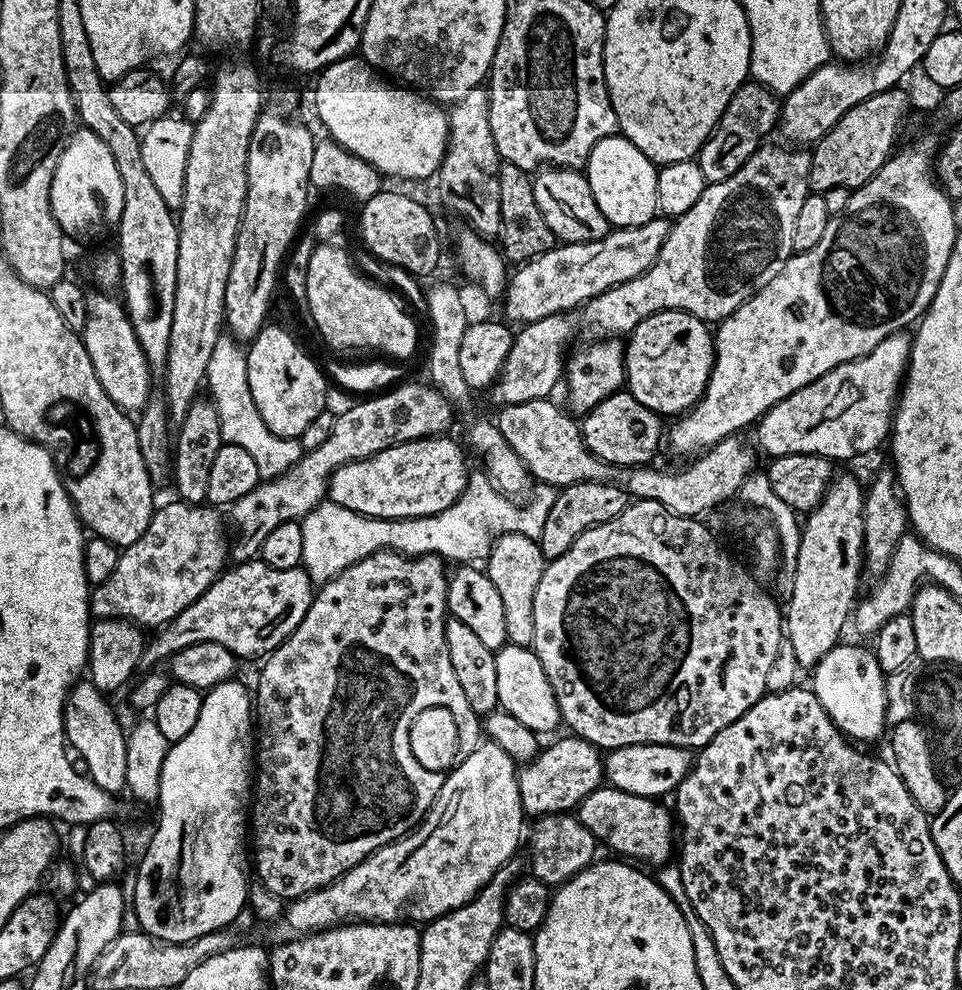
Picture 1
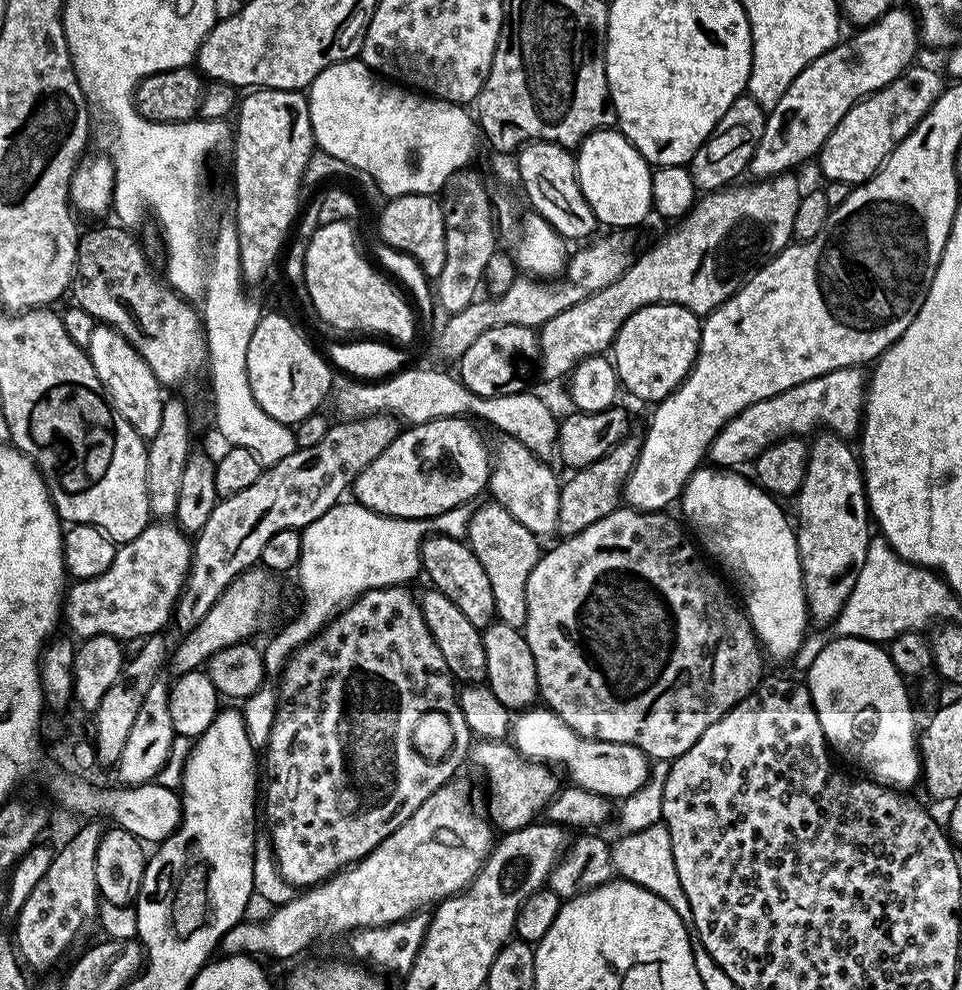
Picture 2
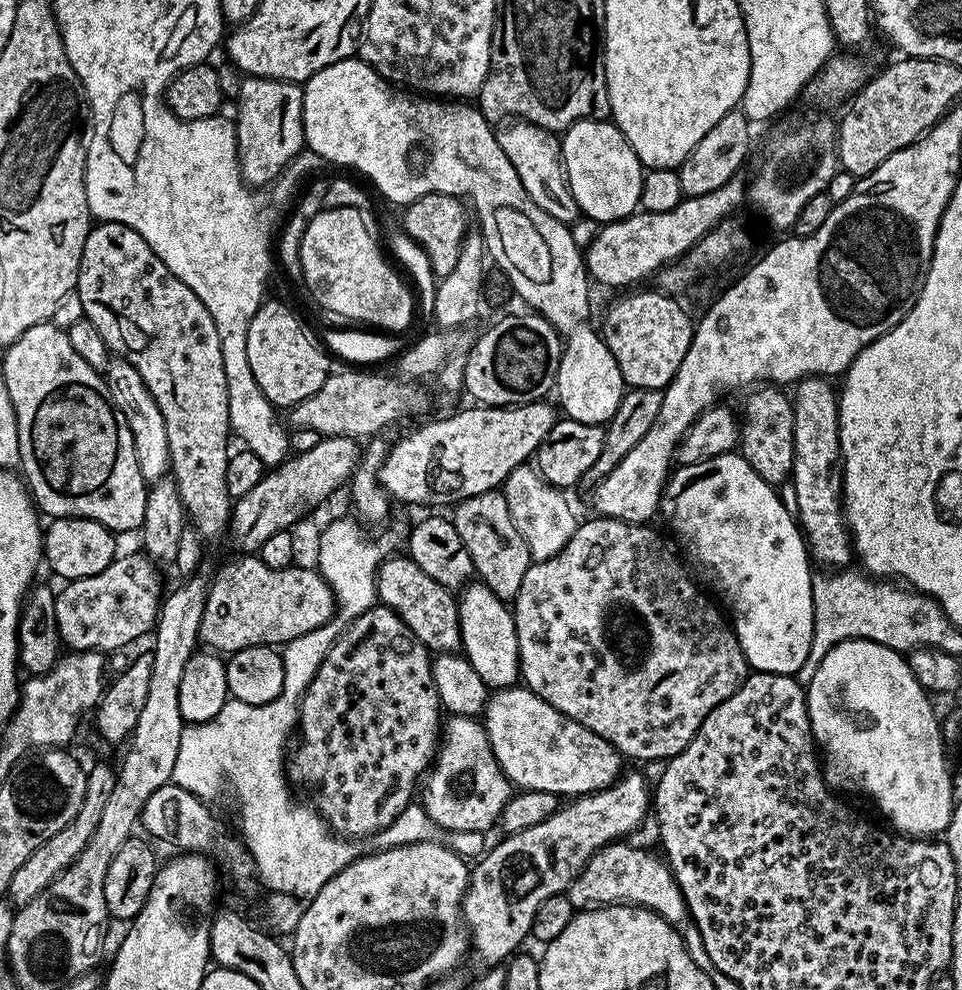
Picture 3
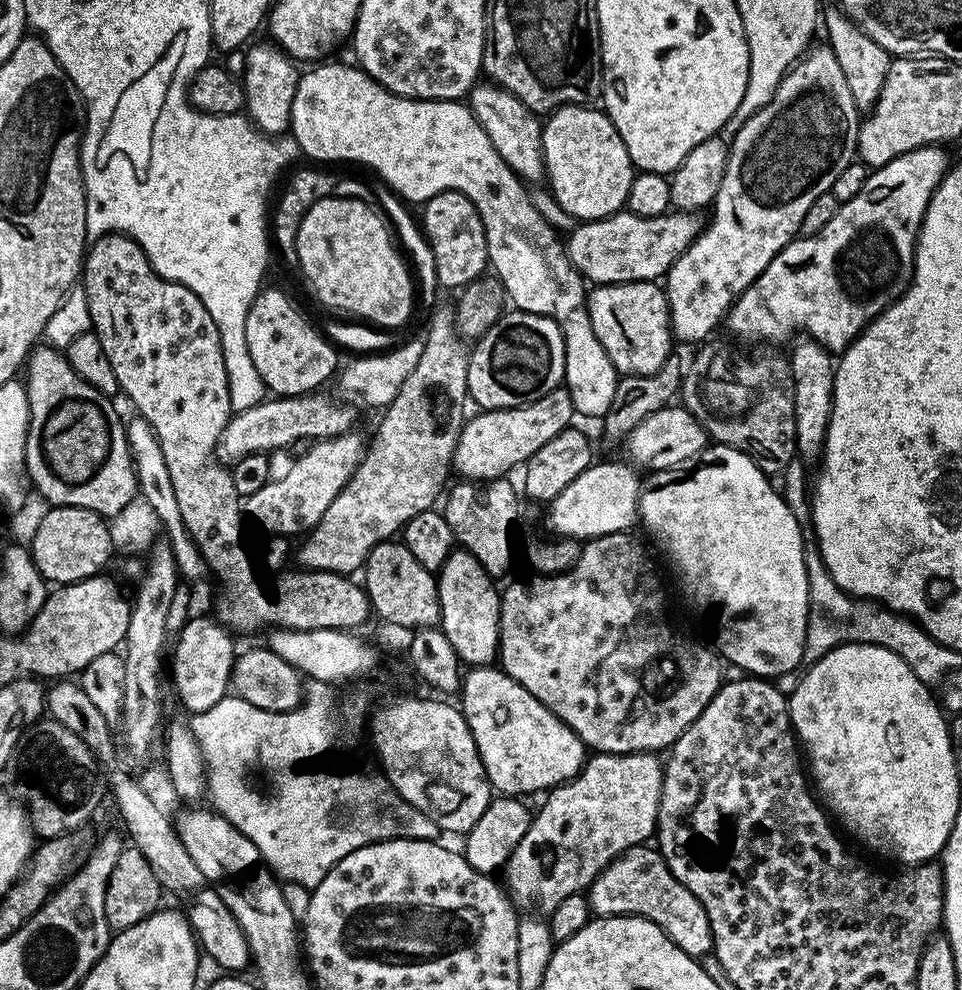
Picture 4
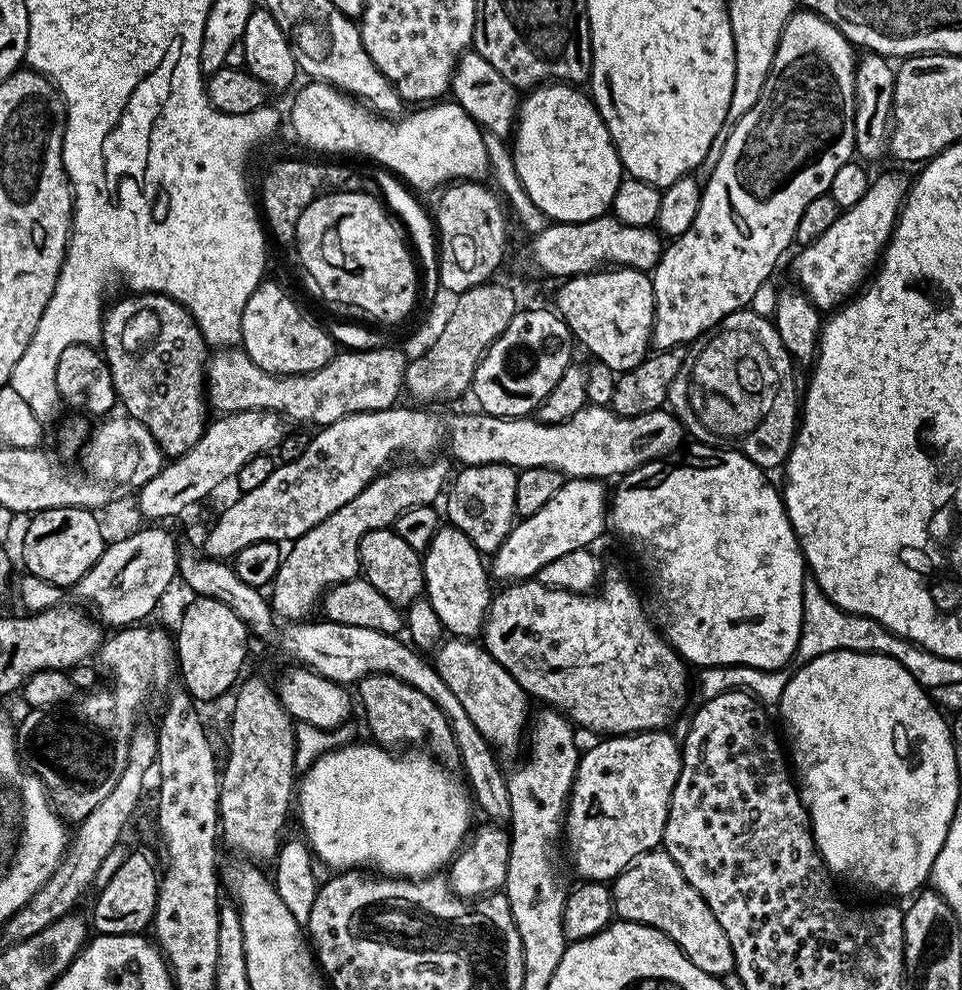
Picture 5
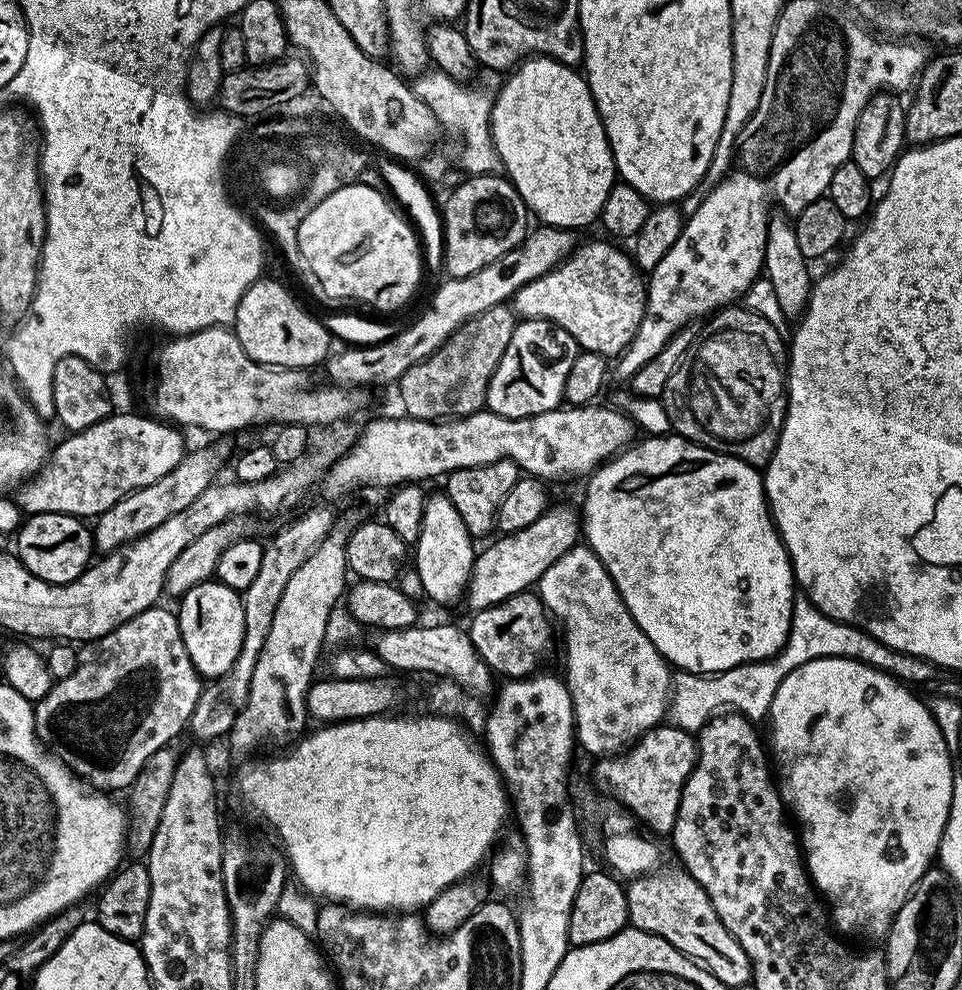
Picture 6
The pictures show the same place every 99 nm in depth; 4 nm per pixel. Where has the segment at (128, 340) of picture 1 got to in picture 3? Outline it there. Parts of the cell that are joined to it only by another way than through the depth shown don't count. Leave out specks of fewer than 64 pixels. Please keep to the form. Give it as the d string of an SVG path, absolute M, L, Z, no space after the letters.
M123 357L111 359L104 371L104 377L108 386L109 399L126 419L126 424L130 426L130 434L134 438L135 457L145 483L156 483L161 477L167 475L170 466L165 418L158 410L158 404L154 402L153 395L146 390L145 382L138 374L137 368L130 366L128 360Z

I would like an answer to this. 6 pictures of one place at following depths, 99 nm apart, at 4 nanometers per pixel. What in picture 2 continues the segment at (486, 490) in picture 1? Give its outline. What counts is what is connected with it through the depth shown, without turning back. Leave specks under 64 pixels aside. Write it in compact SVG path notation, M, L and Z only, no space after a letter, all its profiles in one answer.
M341 502L335 504L322 518L308 524L300 532L302 538L302 554L295 566L294 576L300 579L300 588L304 591L304 605L300 608L296 620L289 622L285 628L280 628L268 640L268 645L263 645L264 659L276 670L283 669L292 653L309 640L313 640L322 632L328 621L340 611L341 608L352 603L363 592L375 588L394 588L397 586L411 585L411 580L416 575L421 575L420 545L424 543L431 532L437 536L452 536L456 540L464 540L468 535L468 523L472 517L473 509L468 506L451 508L442 514L427 520L403 520L397 516L383 516L380 512L370 510L366 506L355 502Z

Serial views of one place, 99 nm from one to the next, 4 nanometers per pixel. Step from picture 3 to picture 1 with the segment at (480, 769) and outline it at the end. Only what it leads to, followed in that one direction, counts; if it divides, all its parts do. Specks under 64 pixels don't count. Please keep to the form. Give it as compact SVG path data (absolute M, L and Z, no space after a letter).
M567 734L552 745L541 747L534 759L519 769L520 801L529 817L552 816L555 812L571 813L594 790L605 783L605 757L589 740Z

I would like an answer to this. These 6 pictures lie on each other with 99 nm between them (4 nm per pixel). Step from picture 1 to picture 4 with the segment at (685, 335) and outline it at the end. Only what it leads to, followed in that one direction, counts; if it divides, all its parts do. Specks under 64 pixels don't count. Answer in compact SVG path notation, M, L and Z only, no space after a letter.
M639 280L593 287L587 293L586 307L590 326L594 326L594 334L598 334L602 350L610 354L610 362L614 362L617 373L626 376L654 374L662 362L673 355L674 337L668 299L657 281Z

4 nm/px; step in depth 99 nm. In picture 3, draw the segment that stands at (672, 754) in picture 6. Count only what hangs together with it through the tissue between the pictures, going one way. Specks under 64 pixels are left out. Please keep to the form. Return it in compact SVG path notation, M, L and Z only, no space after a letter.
M636 770L636 772L625 771L623 775L616 781L616 783L609 786L609 788L602 789L600 792L593 792L591 795L584 795L575 797L571 802L565 803L560 809L555 812L550 818L546 818L542 822L538 822L534 826L530 826L521 832L513 832L505 835L504 841L501 844L496 844L480 861L477 862L476 868L471 869L468 877L468 889L464 895L464 903L462 905L462 915L465 925L468 929L470 937L470 948L473 953L477 952L482 959L485 960L485 965L500 966L505 963L517 951L516 948L525 939L529 939L532 923L534 922L534 914L538 914L538 906L542 906L542 902L546 902L546 898L554 898L561 894L567 893L568 888L580 877L580 872L586 866L586 862L590 862L590 858L598 850L602 850L602 846L619 841L621 838L626 838L631 832L635 831L644 819L650 816L650 784L645 779L643 771Z

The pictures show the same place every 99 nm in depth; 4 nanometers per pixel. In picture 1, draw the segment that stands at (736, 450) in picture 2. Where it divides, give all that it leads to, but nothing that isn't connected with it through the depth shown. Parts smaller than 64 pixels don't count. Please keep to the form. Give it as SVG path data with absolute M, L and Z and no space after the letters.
M907 331L895 332L890 334L890 338L882 338L882 342L878 342L878 346L874 346L874 350L870 350L864 356L834 366L834 370L802 386L802 390L794 390L794 394L779 400L756 421L755 447L762 448L773 459L790 454L808 453L826 457L833 462L850 460L874 451L883 440L885 443L889 439L892 417L908 371L908 355L911 353L912 336Z

